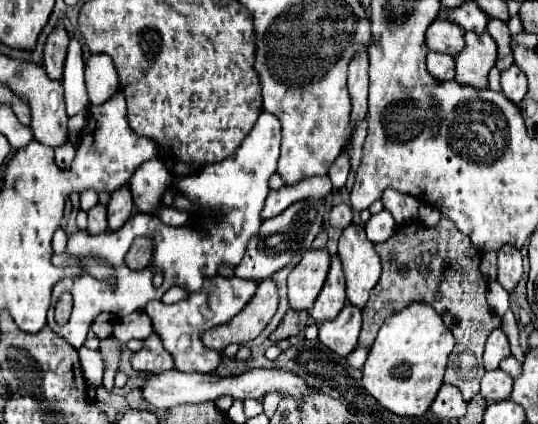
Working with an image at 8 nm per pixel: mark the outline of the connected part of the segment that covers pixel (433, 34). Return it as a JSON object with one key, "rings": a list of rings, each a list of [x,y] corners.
{"rings":[[[436,18],[426,32],[426,44],[432,52],[456,56],[464,48],[464,30],[448,18]]]}

